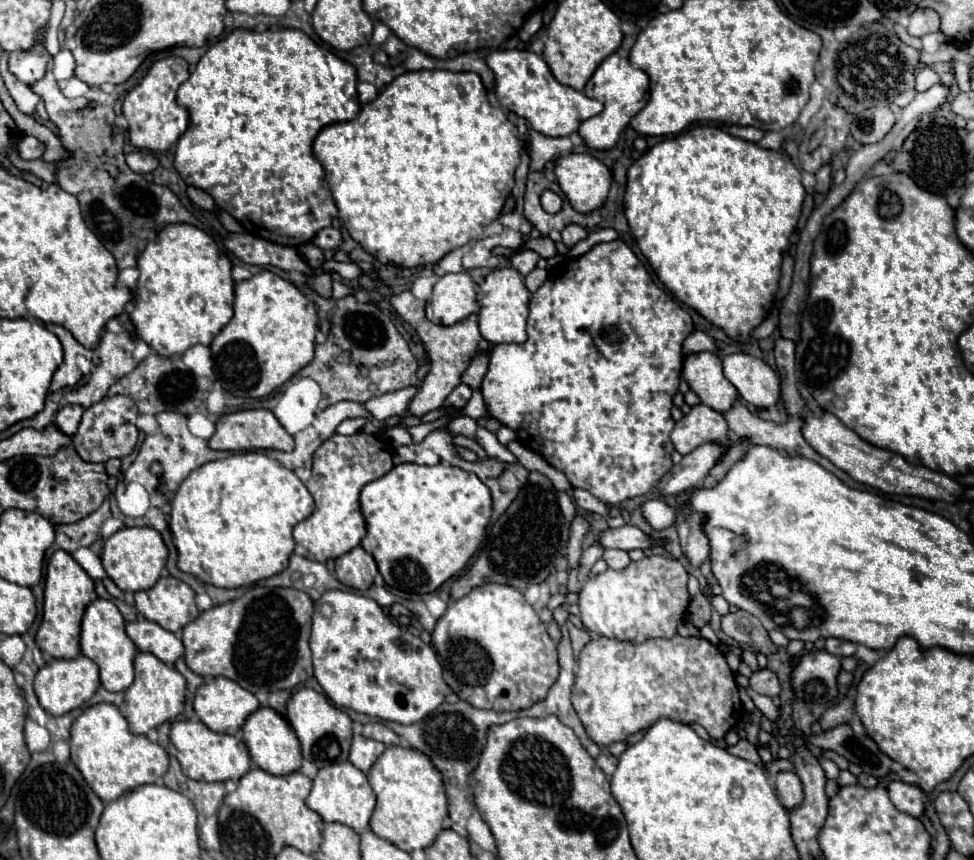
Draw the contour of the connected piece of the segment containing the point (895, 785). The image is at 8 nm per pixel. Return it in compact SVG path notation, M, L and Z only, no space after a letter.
M891 781L889 783L889 797L891 797L893 805L907 815L921 817L925 811L925 807L923 807L925 795L919 787L907 785L903 781Z

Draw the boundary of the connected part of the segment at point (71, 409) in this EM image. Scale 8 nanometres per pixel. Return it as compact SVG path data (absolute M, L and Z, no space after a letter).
M65 405L63 409L57 411L55 415L55 425L61 433L65 435L73 435L79 427L79 421L81 421L81 415L83 415L83 407L81 405Z

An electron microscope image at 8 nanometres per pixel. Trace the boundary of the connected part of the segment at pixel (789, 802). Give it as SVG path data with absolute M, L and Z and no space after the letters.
M779 771L775 781L775 791L779 801L785 805L785 809L793 809L803 801L803 789L797 773L793 771Z

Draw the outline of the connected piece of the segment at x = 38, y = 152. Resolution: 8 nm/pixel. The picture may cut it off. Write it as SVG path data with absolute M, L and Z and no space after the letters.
M25 135L25 137L21 137L17 151L19 151L21 159L41 159L45 153L45 145L39 139Z

